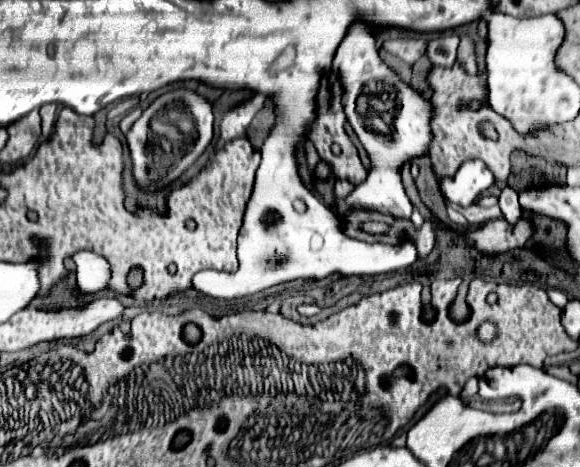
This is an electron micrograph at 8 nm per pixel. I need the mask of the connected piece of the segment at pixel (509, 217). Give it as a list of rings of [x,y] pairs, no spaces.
[[[505,186],[505,188],[501,190],[498,205],[501,208],[501,212],[503,212],[503,218],[505,218],[509,224],[515,224],[515,222],[521,218],[521,214],[523,214],[523,210],[521,210],[521,206],[519,206],[519,202],[517,202],[517,192],[515,192],[511,186]]]

